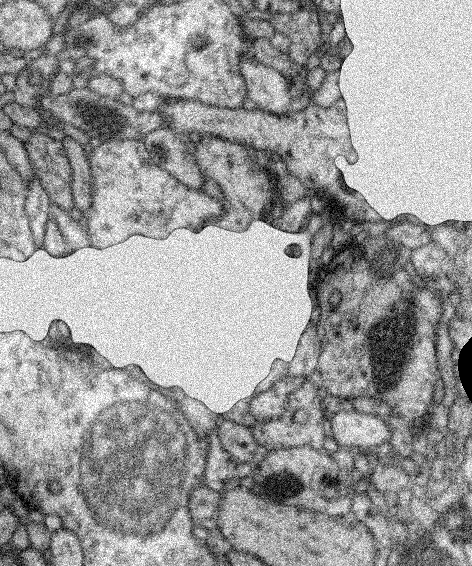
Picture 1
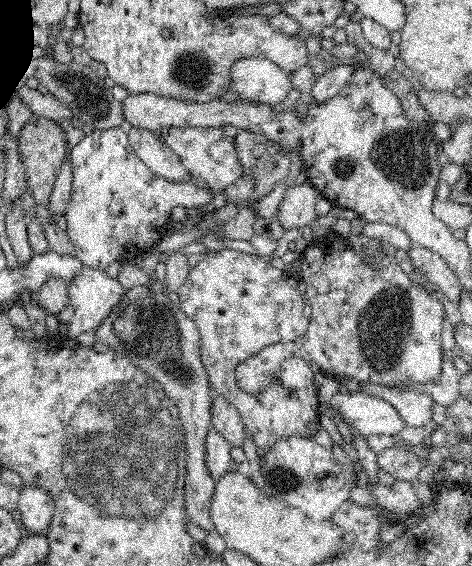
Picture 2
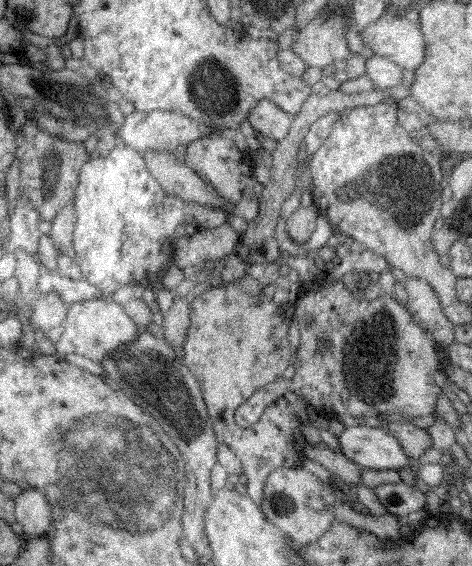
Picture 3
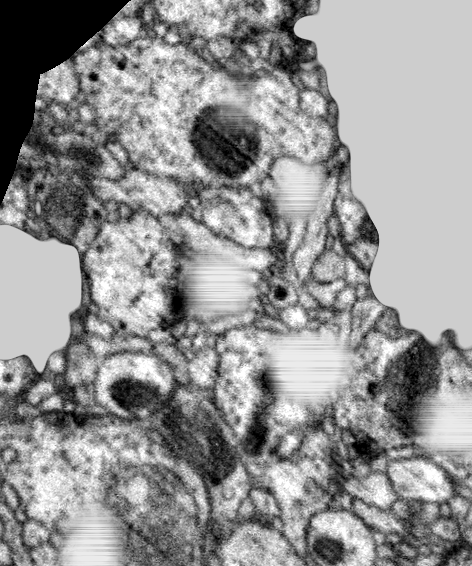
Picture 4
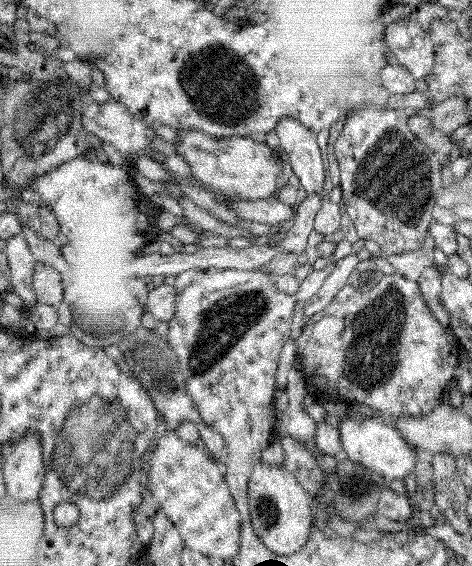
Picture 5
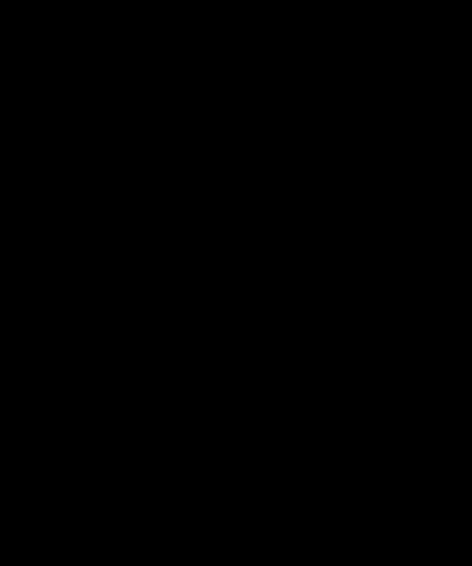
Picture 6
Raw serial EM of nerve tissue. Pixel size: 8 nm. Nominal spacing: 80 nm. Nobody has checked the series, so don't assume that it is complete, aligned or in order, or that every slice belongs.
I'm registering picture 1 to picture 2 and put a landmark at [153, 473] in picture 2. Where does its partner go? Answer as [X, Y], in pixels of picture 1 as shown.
[160, 484]

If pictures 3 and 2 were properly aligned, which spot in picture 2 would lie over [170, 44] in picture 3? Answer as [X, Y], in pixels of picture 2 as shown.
[147, 33]

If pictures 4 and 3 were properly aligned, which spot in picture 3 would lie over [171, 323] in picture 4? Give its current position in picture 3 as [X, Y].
[147, 278]

